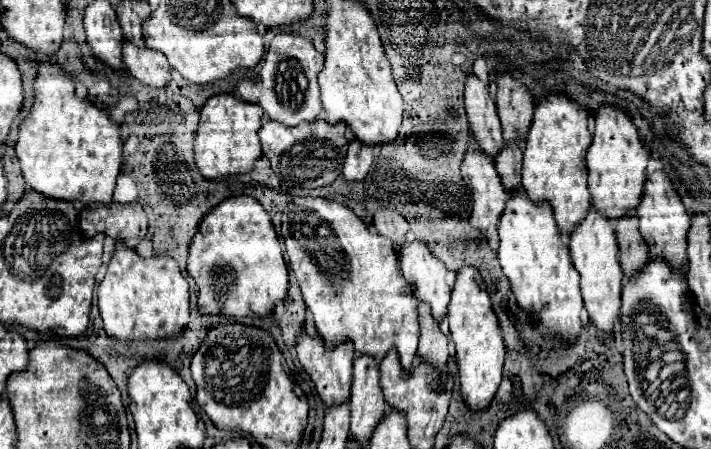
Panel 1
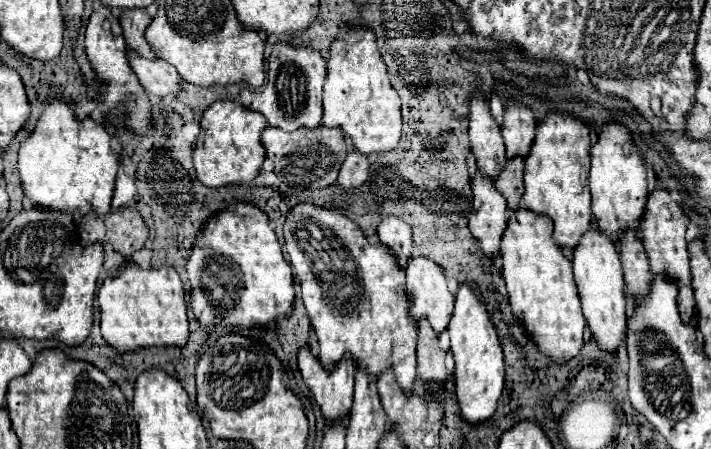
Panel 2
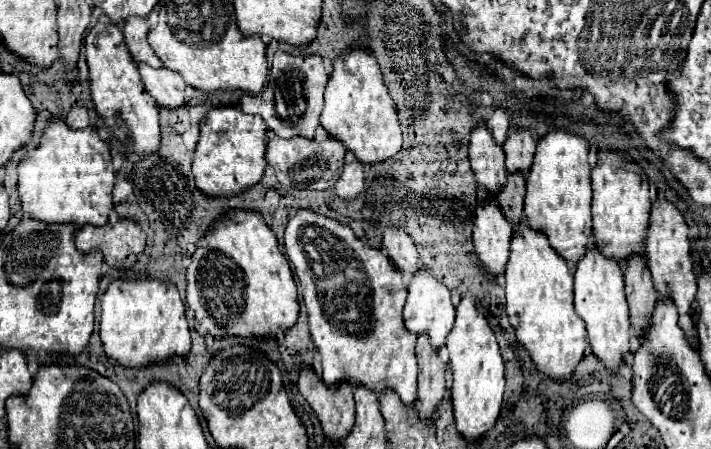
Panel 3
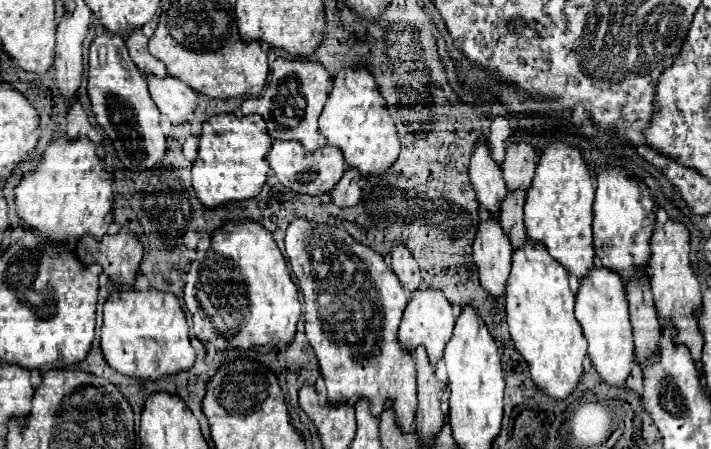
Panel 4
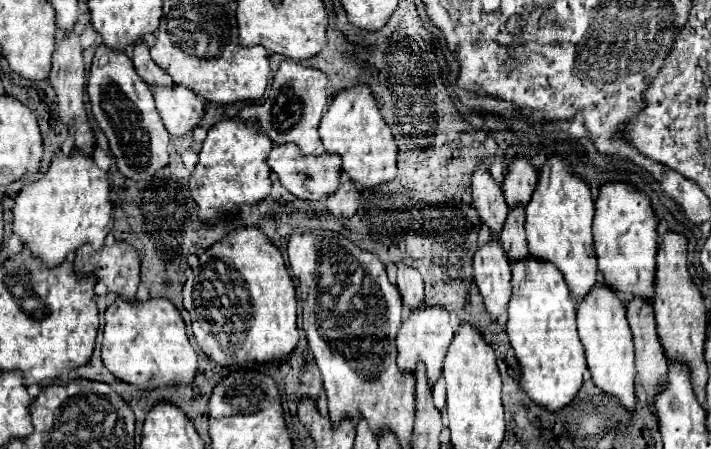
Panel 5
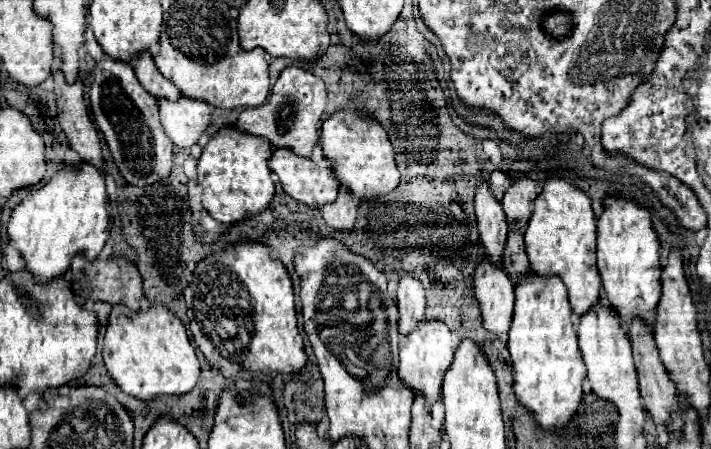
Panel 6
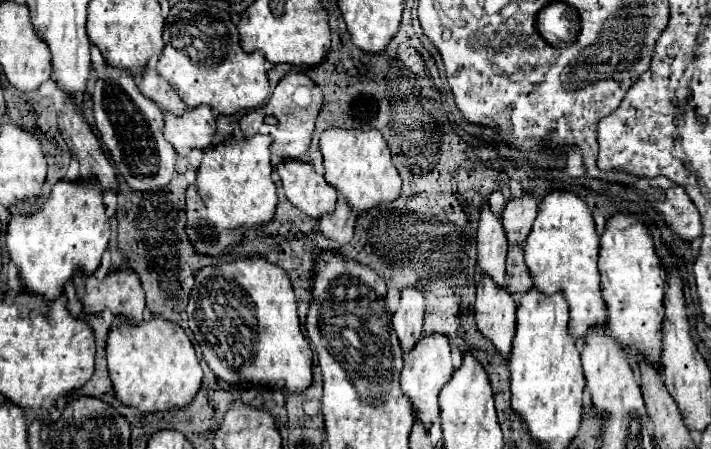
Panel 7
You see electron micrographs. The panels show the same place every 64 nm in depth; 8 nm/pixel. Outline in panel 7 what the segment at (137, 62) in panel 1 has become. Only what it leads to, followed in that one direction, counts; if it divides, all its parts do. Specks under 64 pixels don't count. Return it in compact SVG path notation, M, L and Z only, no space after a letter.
M204 104L194 110L184 110L184 116L168 116L164 112L164 138L180 156L186 156L192 148L204 150L212 146L214 132L214 112Z

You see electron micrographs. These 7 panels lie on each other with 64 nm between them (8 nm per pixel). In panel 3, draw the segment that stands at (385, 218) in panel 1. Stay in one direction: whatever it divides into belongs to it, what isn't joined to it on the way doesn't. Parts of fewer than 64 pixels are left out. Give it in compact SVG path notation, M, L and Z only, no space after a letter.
M386 226L382 232L384 252L390 256L390 260L396 264L396 268L410 276L418 268L418 252L414 246L414 240L408 236L408 232L402 226Z

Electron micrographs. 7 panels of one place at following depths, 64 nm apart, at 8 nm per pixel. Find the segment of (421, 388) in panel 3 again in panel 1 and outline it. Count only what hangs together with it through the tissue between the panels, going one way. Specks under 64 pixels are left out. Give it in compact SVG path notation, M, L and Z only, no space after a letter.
M420 302L418 316L420 316L418 356L426 358L428 362L436 364L438 368L444 368L446 360L448 360L448 340L446 340L444 332L440 330L440 324L436 324L436 320L432 320L432 312L428 312L428 304Z

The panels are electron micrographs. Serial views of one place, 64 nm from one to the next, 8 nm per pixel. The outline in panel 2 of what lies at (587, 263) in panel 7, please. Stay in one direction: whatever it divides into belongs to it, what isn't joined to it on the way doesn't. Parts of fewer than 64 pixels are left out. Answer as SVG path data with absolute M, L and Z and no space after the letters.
M548 112L546 118L536 126L534 144L526 156L524 168L524 206L546 214L554 222L554 240L560 246L574 248L580 236L588 230L592 220L590 192L588 192L588 170L590 170L590 130L582 118L572 114Z

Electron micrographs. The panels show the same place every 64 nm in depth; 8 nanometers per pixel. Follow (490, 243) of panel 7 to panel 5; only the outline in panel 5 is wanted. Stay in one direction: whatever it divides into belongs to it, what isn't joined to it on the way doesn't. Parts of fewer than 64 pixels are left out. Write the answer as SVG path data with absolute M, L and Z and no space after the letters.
M478 162L476 172L472 174L472 204L476 206L480 220L488 224L494 236L498 236L506 220L508 204L504 200L502 186L492 178L488 166L484 166L482 162Z

